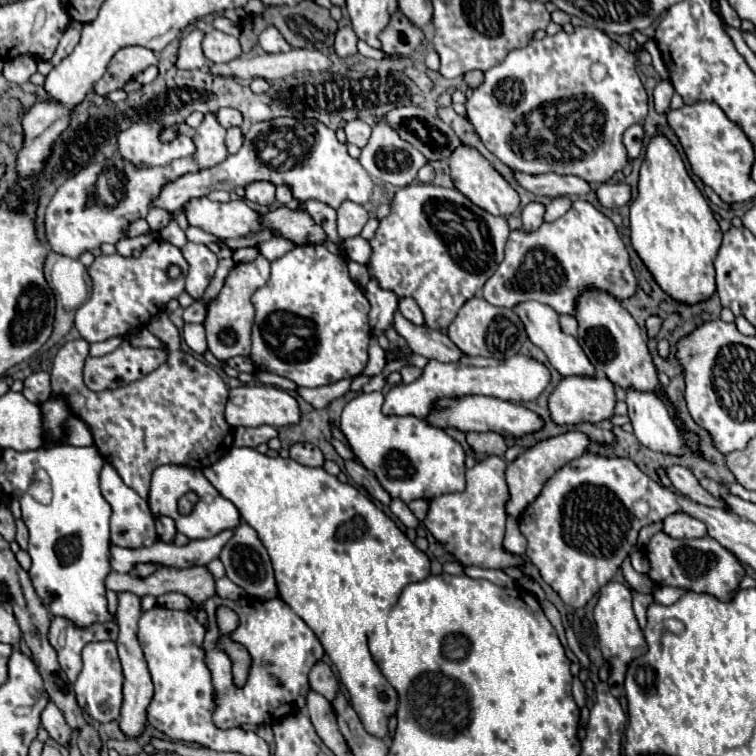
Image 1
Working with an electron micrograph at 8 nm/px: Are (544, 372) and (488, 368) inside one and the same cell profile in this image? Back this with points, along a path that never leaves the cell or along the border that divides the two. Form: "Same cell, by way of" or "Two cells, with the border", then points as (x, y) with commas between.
Same cell, by way of (514, 375)

